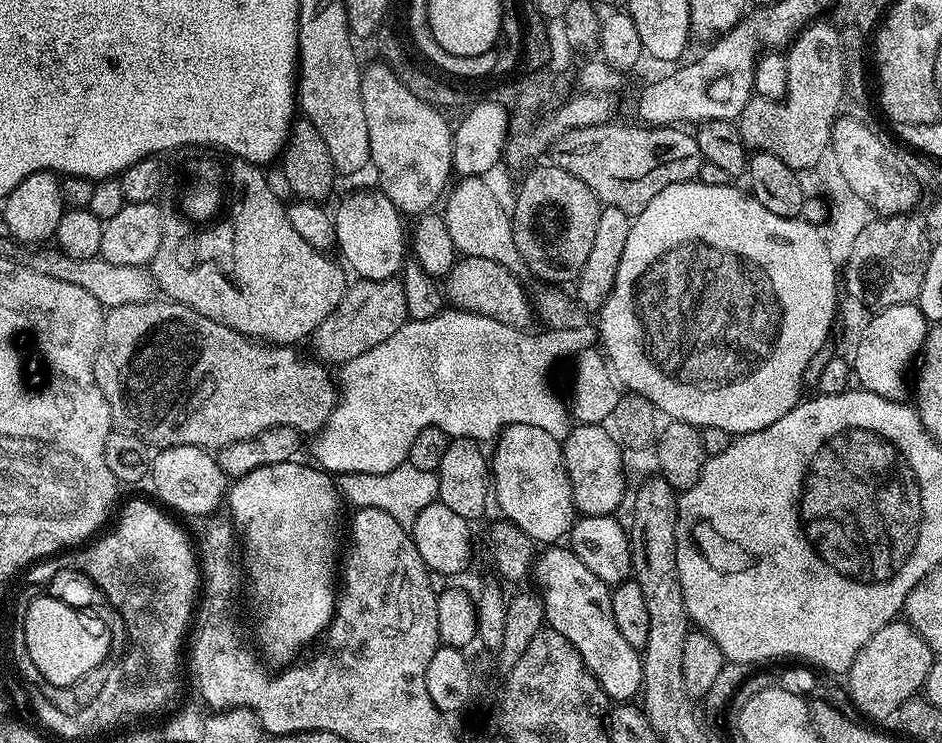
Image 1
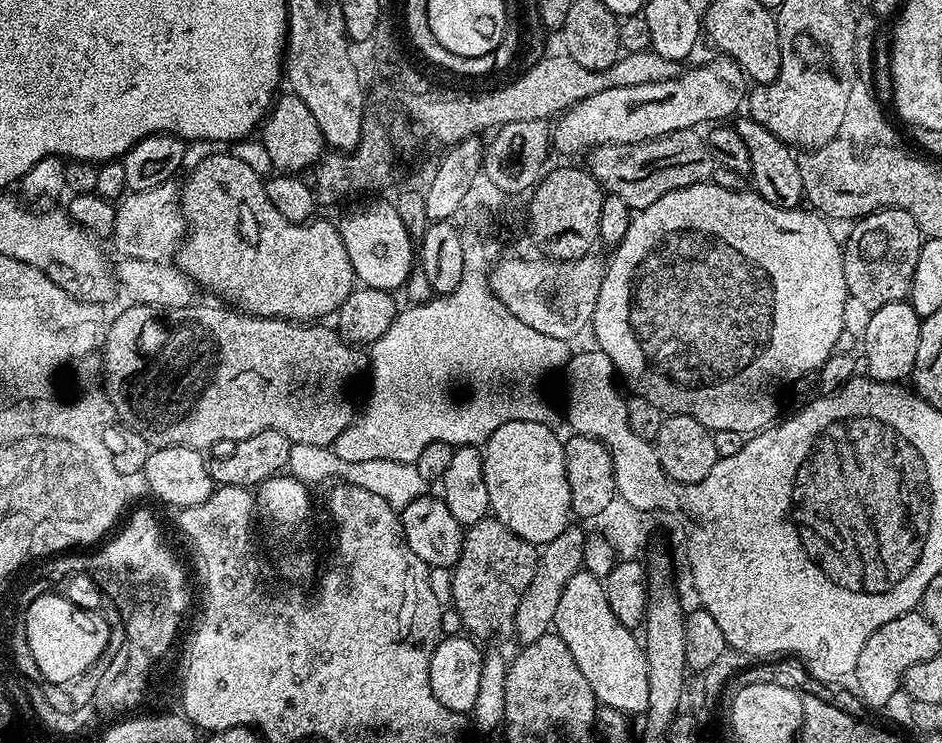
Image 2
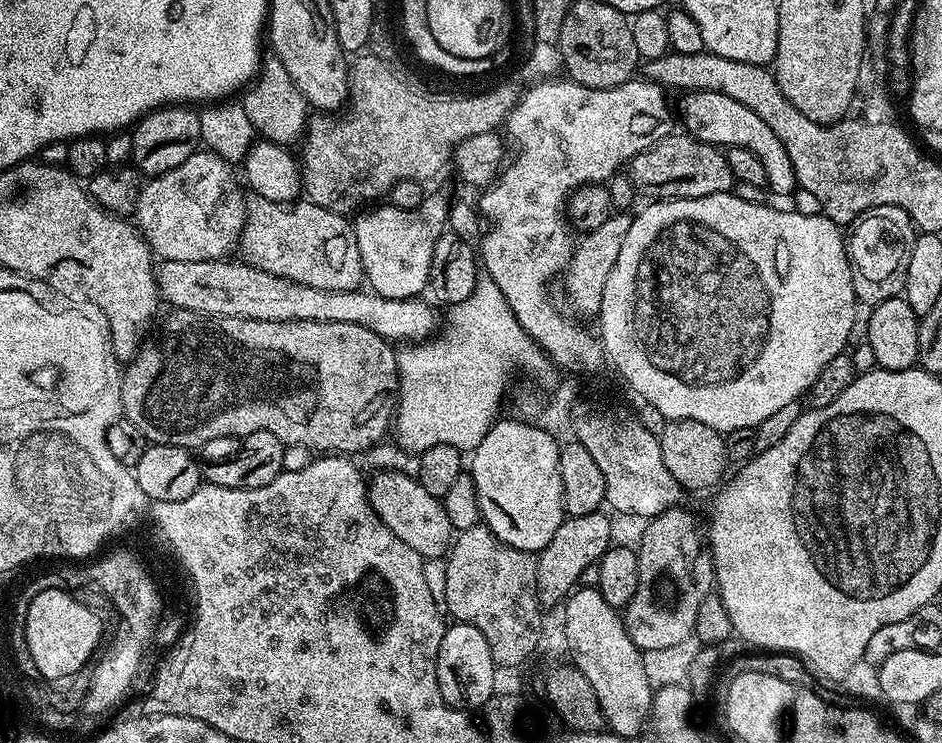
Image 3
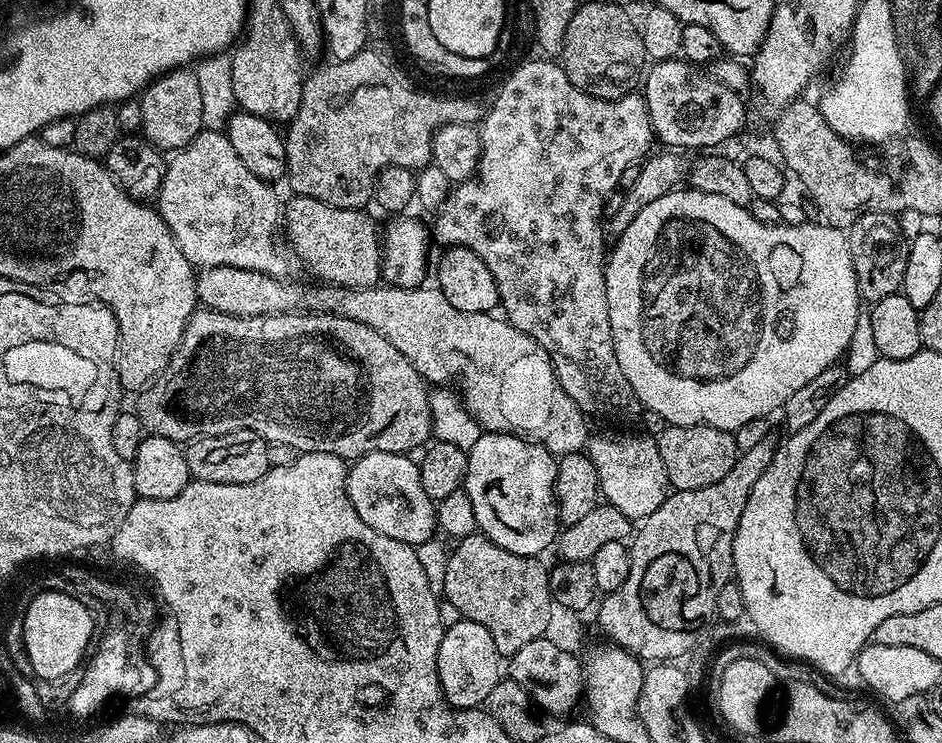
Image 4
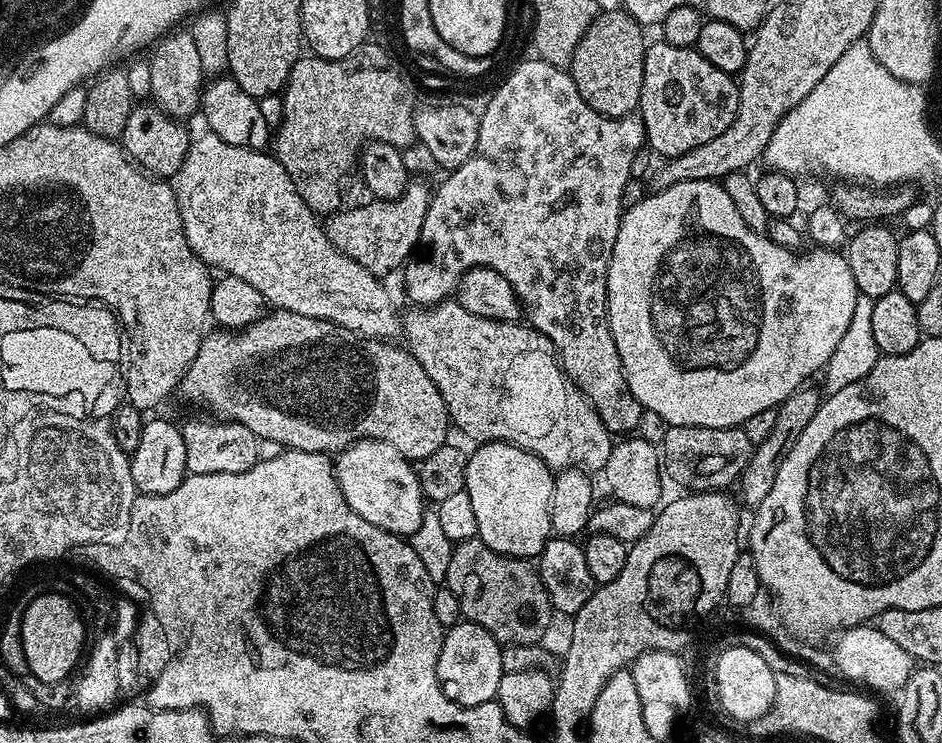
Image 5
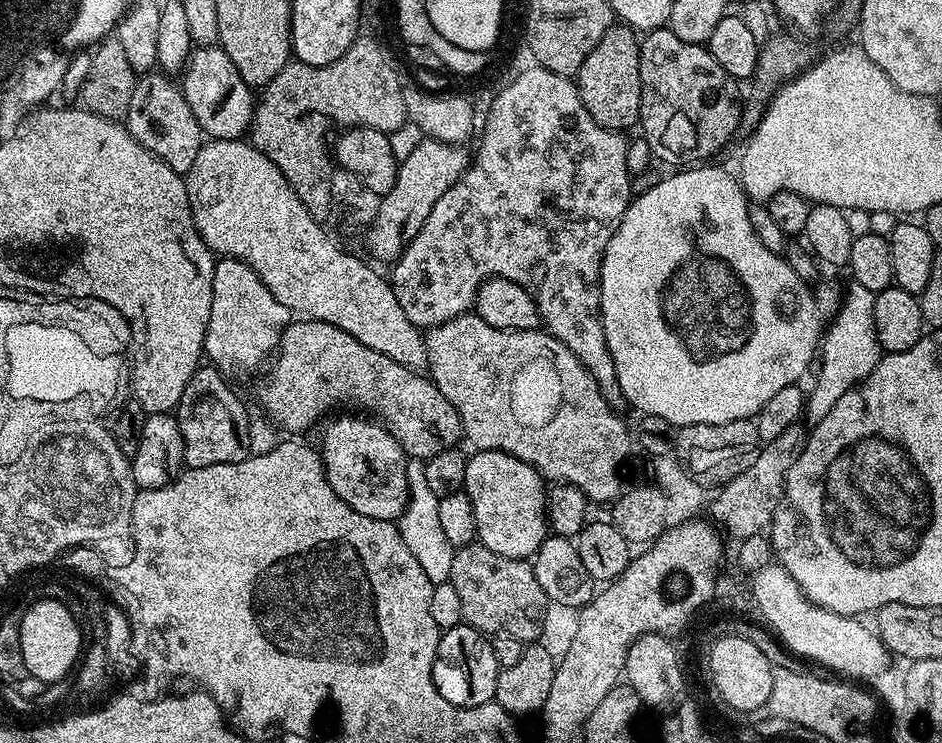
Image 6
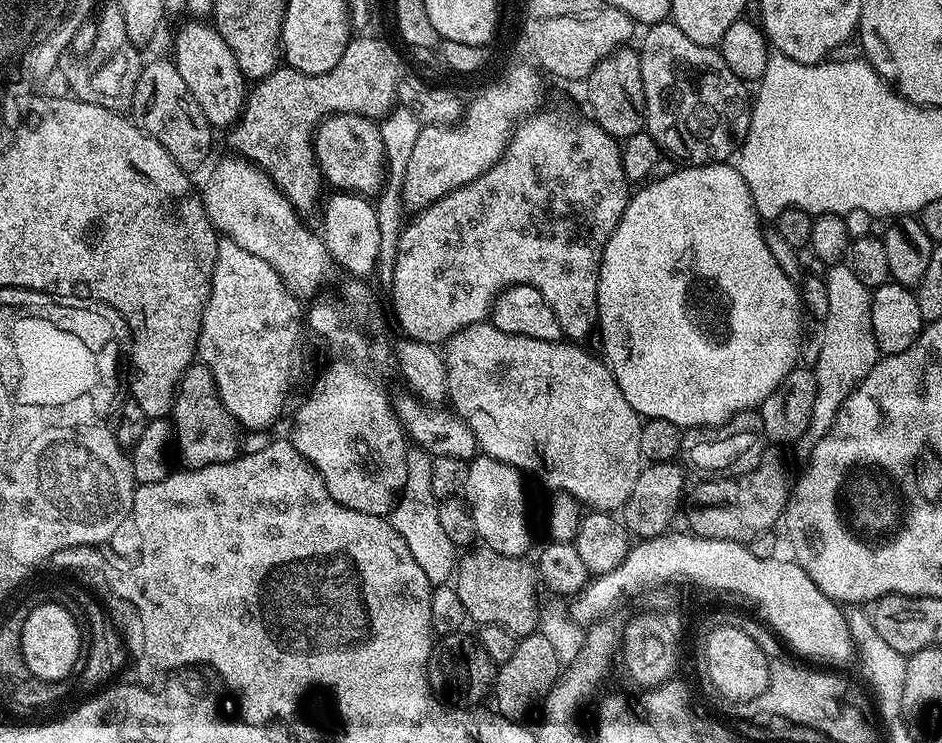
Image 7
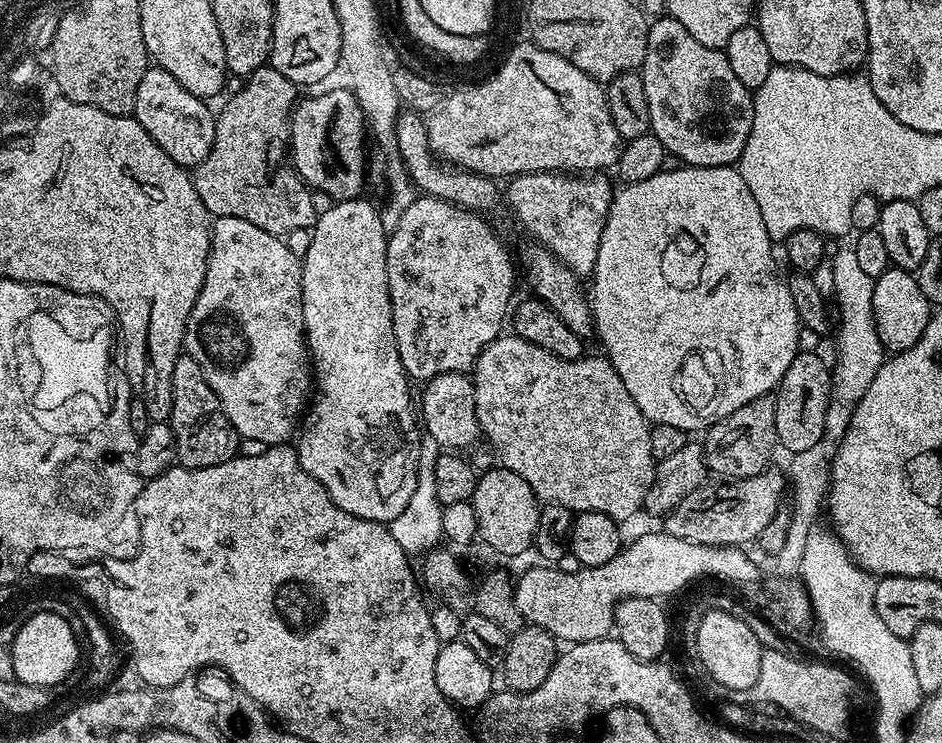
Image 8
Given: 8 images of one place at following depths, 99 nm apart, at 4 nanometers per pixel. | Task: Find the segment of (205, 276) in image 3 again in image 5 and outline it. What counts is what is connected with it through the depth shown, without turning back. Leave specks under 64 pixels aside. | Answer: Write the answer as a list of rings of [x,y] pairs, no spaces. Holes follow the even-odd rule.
[[[455,299],[420,306],[416,312],[404,312],[402,336],[414,358],[438,386],[442,402],[448,407],[449,421],[460,432],[481,444],[513,444],[534,454],[553,470],[580,468],[589,474],[603,473],[612,453],[613,433],[603,424],[591,402],[580,392],[561,367],[561,360],[550,338],[524,322],[507,324],[501,320],[470,314]]]

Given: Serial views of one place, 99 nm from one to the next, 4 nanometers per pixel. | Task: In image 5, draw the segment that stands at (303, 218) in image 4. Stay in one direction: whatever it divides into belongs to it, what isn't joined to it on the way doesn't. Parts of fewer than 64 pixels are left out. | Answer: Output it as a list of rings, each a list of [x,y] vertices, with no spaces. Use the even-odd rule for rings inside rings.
[[[409,183],[407,190],[397,198],[397,200],[378,200],[369,199],[369,204],[360,204],[357,208],[348,208],[345,212],[341,210],[333,211],[332,215],[327,217],[324,224],[324,233],[330,238],[330,242],[342,254],[354,258],[366,270],[370,270],[378,277],[387,277],[387,272],[392,272],[401,267],[415,253],[422,234],[422,222],[426,222],[426,210],[432,201],[433,189],[427,188],[424,184]]]

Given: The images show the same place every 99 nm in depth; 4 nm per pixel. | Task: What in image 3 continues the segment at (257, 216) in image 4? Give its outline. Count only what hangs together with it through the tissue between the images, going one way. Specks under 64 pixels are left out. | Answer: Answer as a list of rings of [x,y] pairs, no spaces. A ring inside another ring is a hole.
[[[197,150],[174,170],[166,174],[151,177],[139,189],[134,209],[134,222],[141,236],[147,241],[153,253],[161,260],[174,262],[202,262],[227,257],[228,252],[237,247],[244,229],[244,219],[248,213],[246,192],[238,179],[238,172],[231,163],[223,160],[218,153],[209,150]]]

